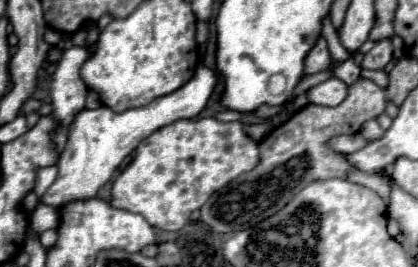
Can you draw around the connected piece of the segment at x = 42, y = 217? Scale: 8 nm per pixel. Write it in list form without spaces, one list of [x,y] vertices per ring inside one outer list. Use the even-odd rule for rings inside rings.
[[[38,205],[34,213],[30,215],[30,225],[36,233],[42,233],[46,229],[56,229],[58,227],[58,211],[48,205]]]

